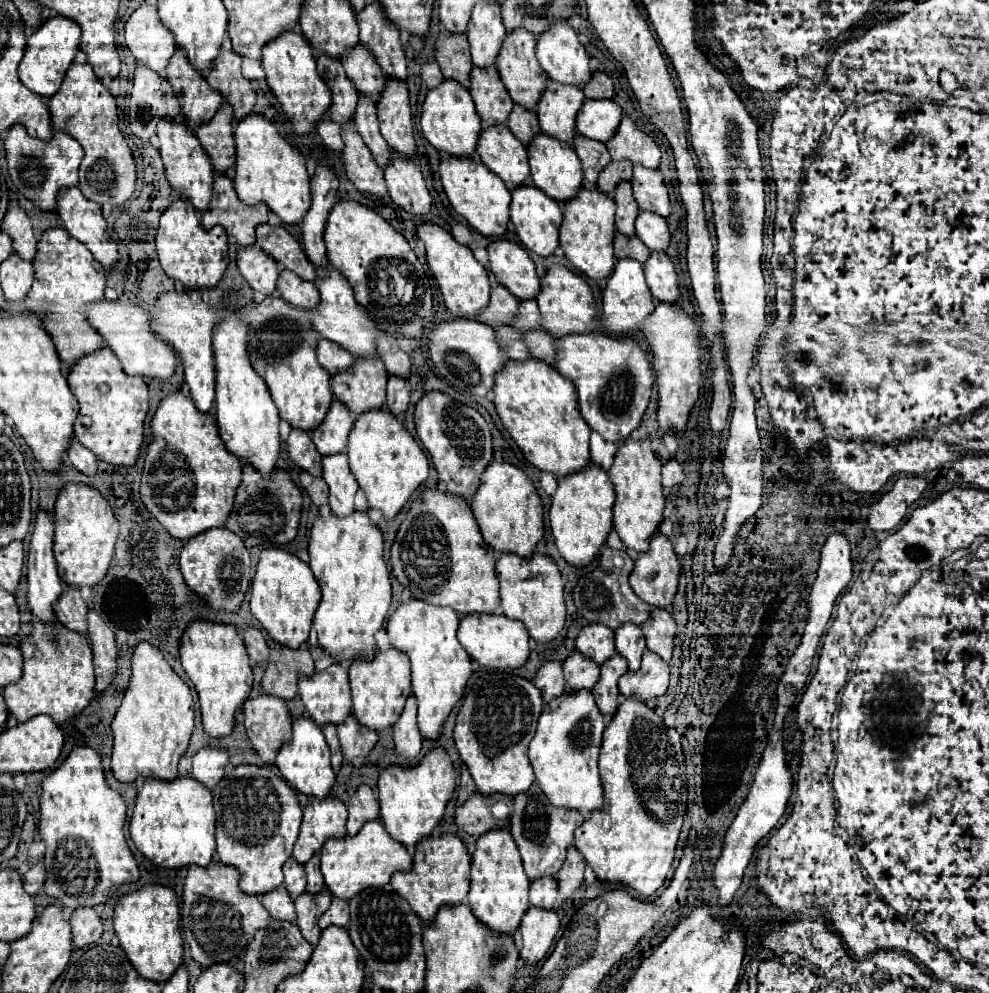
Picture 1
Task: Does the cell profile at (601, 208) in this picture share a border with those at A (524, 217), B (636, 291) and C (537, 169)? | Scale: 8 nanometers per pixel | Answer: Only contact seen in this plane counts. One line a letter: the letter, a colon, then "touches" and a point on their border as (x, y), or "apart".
A: touches (561, 224)
B: touches (611, 272)
C: touches (574, 197)

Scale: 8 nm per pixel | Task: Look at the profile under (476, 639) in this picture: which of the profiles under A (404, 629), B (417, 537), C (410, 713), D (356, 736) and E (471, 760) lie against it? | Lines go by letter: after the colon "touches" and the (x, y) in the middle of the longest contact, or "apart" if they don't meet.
A: touches (460, 642)
B: touches (480, 613)
C: apart
D: apart
E: touches (498, 669)

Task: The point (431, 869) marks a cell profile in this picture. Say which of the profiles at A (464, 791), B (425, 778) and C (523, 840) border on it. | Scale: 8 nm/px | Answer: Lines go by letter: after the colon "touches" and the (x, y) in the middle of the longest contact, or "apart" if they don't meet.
A: apart
B: touches (423, 838)
C: apart

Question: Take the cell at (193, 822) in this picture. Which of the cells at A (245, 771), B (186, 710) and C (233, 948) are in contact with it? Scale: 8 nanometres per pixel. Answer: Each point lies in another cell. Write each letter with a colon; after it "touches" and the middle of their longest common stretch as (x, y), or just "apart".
A: touches (215, 824)
B: touches (161, 779)
C: touches (200, 866)

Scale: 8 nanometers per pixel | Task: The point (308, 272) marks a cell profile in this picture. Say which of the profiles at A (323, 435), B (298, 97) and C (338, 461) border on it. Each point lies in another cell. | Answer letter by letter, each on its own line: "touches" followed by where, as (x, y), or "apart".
A: apart
B: apart
C: apart

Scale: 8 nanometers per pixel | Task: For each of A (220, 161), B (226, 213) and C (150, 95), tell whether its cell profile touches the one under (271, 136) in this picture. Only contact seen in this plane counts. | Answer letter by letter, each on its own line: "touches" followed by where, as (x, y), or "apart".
A: touches (235, 146)
B: touches (242, 201)
C: apart

